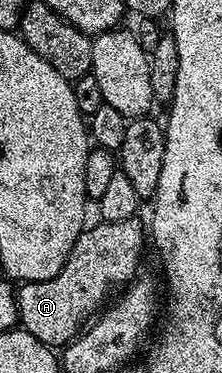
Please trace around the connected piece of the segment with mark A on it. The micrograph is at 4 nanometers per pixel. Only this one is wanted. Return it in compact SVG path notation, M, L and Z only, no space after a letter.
M135 217L115 223L98 221L95 227L87 226L76 245L72 245L72 253L68 253L68 261L64 261L64 269L60 269L56 277L48 277L48 281L22 283L16 291L21 330L51 349L65 348L67 343L77 339L99 308L111 298L110 290L129 284L139 274L142 246L148 243L143 220L142 223L140 220Z

